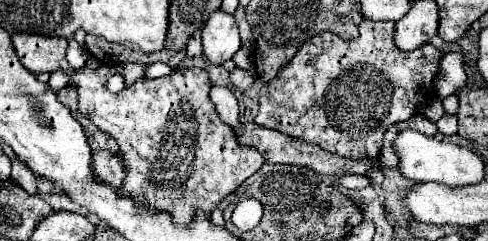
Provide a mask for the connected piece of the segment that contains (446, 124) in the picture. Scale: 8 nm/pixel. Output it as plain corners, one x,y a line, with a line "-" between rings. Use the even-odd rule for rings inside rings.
443,114
435,124
437,124
439,132
445,136
451,136
457,132
457,118
453,114

